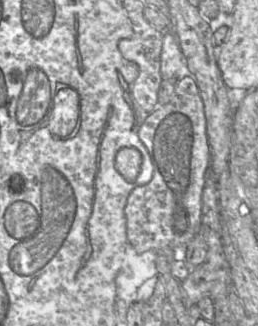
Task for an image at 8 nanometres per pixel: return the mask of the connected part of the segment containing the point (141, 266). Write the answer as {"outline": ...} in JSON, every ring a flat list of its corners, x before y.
{"outline":[[127,242,122,267,116,277,117,298,130,306,137,298,139,287,148,279,158,276,156,268,157,252,137,251]]}

